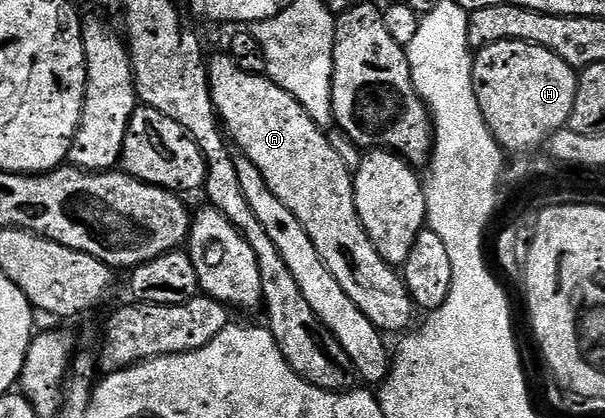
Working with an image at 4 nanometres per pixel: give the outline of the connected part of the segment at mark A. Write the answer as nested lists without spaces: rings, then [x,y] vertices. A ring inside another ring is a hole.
[[[229,54],[215,56],[212,60],[210,57],[207,81],[211,87],[215,111],[230,143],[261,172],[261,178],[265,178],[269,190],[273,190],[273,194],[277,194],[277,198],[285,202],[289,210],[293,210],[293,218],[305,226],[305,234],[309,234],[313,246],[317,246],[321,262],[325,262],[329,274],[337,278],[341,290],[353,298],[361,314],[365,314],[365,318],[369,318],[369,322],[373,322],[376,328],[387,334],[406,333],[410,329],[407,327],[411,319],[417,315],[416,306],[407,293],[407,283],[403,281],[402,275],[392,264],[385,262],[381,254],[377,254],[377,246],[373,246],[365,226],[359,220],[352,169],[347,169],[342,154],[327,141],[328,133],[316,126],[301,102],[293,98],[293,94],[281,90],[281,86],[277,86],[266,75],[243,72]]]

